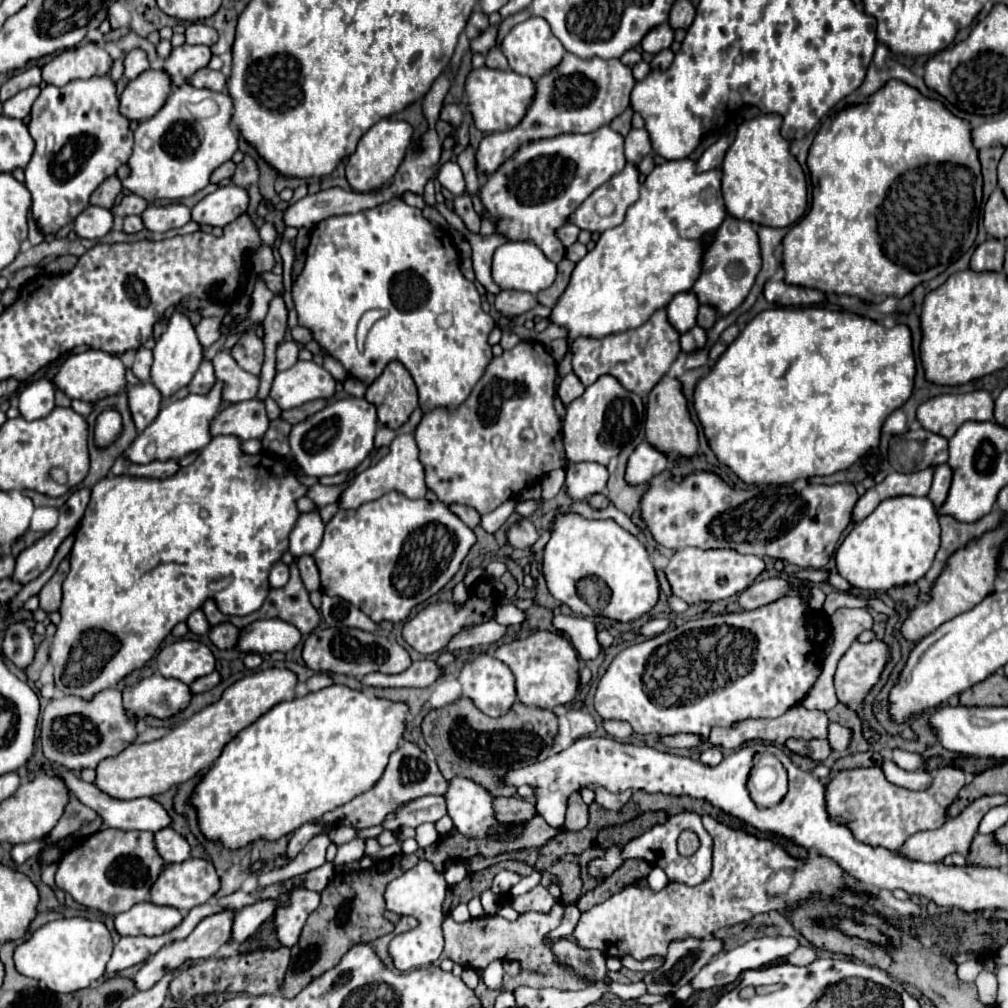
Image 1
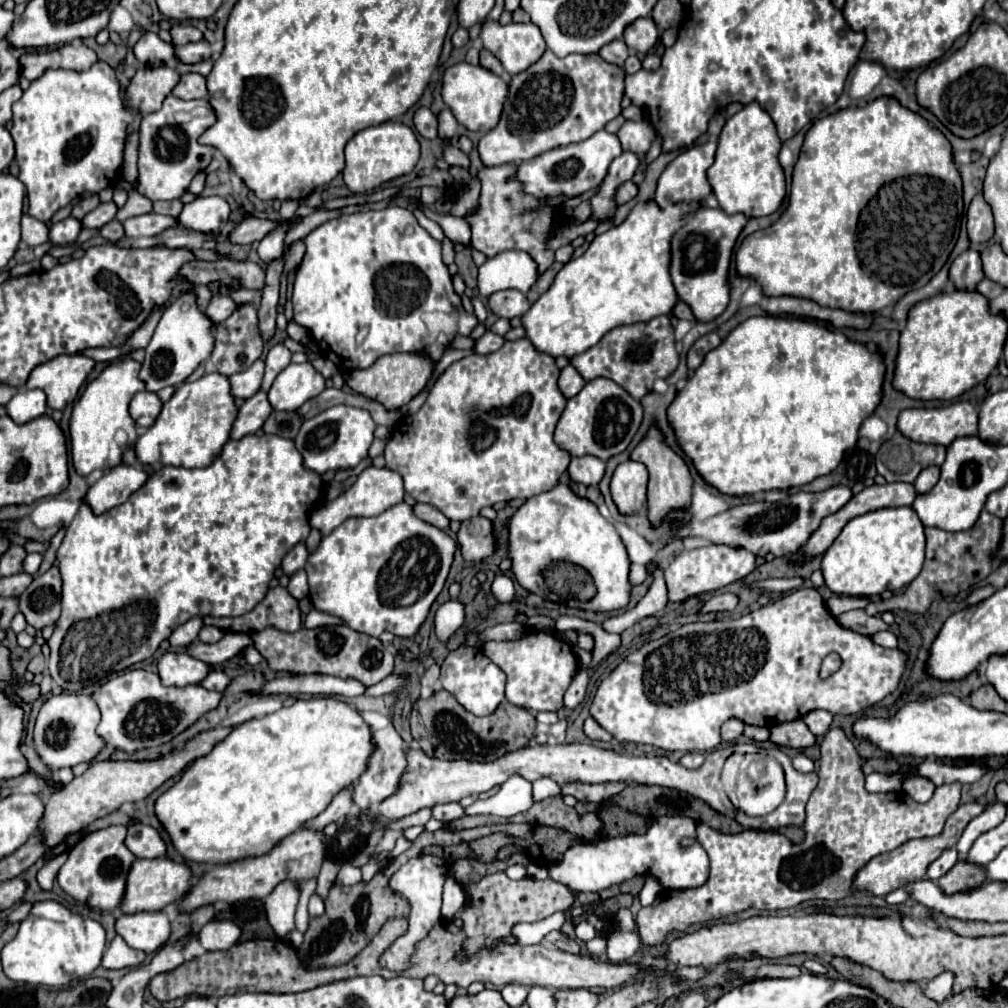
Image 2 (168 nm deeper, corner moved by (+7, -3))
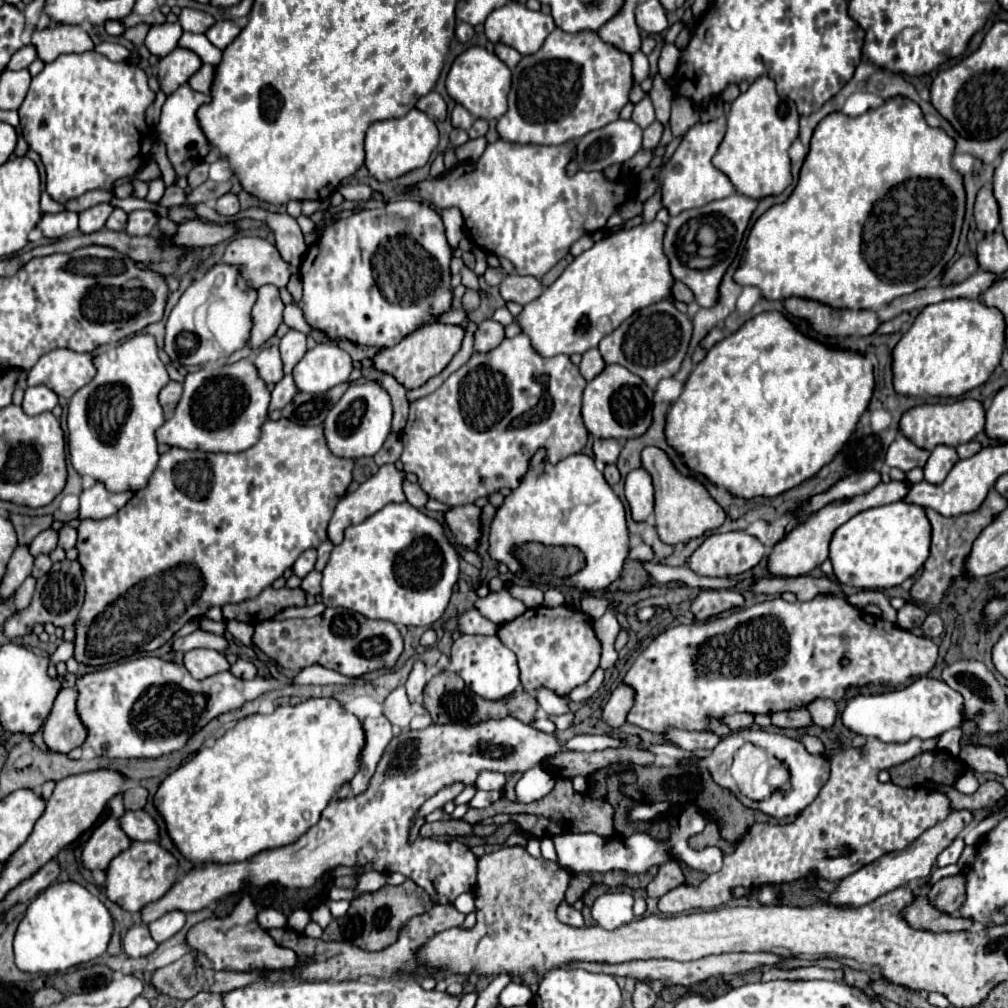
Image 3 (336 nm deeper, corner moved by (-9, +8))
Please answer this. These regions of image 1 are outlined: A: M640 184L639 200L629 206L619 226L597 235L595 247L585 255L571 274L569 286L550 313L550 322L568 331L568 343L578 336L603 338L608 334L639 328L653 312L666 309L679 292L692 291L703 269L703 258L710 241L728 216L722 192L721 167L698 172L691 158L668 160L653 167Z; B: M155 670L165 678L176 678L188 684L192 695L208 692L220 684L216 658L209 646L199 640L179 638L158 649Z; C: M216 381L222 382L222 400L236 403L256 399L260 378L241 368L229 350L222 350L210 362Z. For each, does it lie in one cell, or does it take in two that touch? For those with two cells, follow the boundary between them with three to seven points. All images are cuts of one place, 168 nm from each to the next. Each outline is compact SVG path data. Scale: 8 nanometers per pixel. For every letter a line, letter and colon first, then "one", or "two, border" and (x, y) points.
A: one
B: two, border (215, 671), (197, 677), (188, 685)
C: one

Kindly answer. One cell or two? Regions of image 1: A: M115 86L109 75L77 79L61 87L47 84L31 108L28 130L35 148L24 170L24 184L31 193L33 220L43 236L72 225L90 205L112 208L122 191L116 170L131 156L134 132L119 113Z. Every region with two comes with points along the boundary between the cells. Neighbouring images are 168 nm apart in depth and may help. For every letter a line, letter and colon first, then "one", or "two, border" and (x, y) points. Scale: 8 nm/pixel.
A: two, border (115, 175), (109, 175), (89, 196), (90, 204)

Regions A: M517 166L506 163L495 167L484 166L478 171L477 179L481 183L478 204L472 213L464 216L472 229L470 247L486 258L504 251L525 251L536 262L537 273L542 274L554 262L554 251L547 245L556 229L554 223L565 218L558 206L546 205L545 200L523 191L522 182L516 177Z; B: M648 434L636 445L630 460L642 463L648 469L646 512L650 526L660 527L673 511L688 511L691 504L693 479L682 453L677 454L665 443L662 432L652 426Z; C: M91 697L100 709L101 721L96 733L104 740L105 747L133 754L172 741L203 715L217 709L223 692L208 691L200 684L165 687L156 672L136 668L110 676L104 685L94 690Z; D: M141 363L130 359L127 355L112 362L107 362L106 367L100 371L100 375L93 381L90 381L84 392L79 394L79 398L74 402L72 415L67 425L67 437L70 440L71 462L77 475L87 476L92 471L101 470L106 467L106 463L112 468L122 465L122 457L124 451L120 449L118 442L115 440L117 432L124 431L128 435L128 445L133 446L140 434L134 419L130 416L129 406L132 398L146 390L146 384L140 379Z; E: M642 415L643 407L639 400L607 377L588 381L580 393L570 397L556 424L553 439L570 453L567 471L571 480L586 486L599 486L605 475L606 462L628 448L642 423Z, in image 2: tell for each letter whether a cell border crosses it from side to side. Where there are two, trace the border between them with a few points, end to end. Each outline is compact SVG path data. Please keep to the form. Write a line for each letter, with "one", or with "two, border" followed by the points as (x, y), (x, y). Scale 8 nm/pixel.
A: one
B: one
C: one
D: one
E: two, border (571, 456), (592, 454), (605, 462)

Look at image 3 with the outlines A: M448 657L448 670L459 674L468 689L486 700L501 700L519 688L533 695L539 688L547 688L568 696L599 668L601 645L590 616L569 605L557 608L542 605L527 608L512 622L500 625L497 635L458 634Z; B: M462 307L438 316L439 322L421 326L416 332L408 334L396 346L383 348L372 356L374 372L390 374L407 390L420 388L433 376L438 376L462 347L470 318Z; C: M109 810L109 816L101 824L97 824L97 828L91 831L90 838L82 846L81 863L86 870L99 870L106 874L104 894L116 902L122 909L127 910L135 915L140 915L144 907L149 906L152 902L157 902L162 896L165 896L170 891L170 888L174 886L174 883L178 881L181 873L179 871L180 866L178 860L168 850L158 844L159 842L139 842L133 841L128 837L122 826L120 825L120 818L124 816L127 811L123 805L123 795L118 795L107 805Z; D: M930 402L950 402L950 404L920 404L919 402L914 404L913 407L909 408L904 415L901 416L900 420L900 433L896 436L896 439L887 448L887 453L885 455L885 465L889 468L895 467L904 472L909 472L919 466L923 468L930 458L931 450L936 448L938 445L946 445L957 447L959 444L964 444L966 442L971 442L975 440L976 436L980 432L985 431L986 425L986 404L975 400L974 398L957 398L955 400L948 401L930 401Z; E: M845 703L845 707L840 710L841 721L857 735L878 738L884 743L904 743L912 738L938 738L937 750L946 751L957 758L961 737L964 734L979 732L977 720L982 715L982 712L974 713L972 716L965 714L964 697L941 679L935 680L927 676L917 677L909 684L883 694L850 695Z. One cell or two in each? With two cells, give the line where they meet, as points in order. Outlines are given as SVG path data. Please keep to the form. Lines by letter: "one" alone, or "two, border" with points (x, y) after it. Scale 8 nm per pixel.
A: two, border (497, 634), (497, 637), (516, 656), (521, 687)
B: two, border (439, 322), (457, 324), (464, 329)
C: two, border (132, 840), (128, 847), (109, 863), (105, 873)
D: two, border (900, 433), (903, 433), (917, 445), (930, 451)
E: two, border (963, 734), (958, 728), (953, 728), (944, 731), (937, 737)

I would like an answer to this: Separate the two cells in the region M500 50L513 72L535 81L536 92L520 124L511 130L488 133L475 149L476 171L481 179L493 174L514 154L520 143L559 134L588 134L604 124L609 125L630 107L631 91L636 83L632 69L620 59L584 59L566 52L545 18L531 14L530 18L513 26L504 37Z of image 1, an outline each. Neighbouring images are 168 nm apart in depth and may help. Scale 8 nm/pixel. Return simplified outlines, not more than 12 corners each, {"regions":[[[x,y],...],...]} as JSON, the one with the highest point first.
{"regions":[[[534,14],[511,28],[500,50],[534,81],[566,53]],[[566,52],[521,123],[475,149],[478,177],[520,143],[588,134],[630,107],[620,59]]]}

